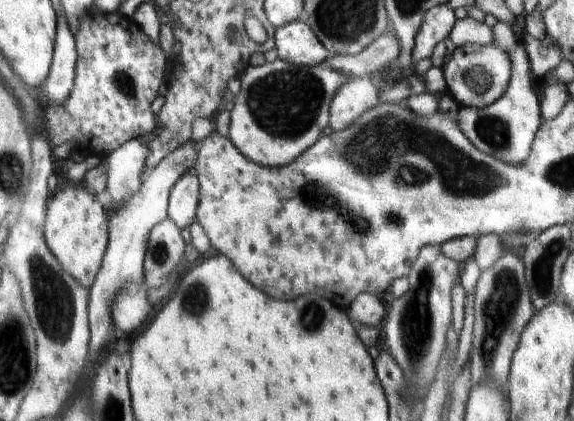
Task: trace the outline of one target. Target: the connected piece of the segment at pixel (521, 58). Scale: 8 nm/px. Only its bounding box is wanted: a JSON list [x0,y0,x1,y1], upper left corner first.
[457,18,543,165]

